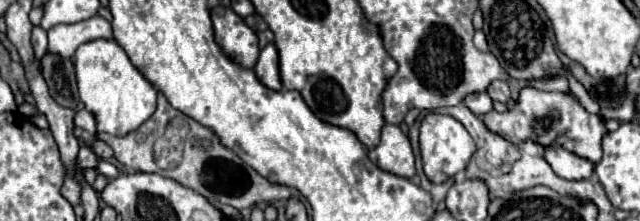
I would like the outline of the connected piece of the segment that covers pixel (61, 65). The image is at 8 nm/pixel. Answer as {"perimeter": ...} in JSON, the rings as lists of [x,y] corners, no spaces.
{"perimeter":[[[45,52],[41,58],[43,66],[43,78],[49,86],[49,94],[59,106],[75,108],[79,102],[77,94],[77,82],[75,82],[75,68],[71,58],[57,56],[53,52]]]}

